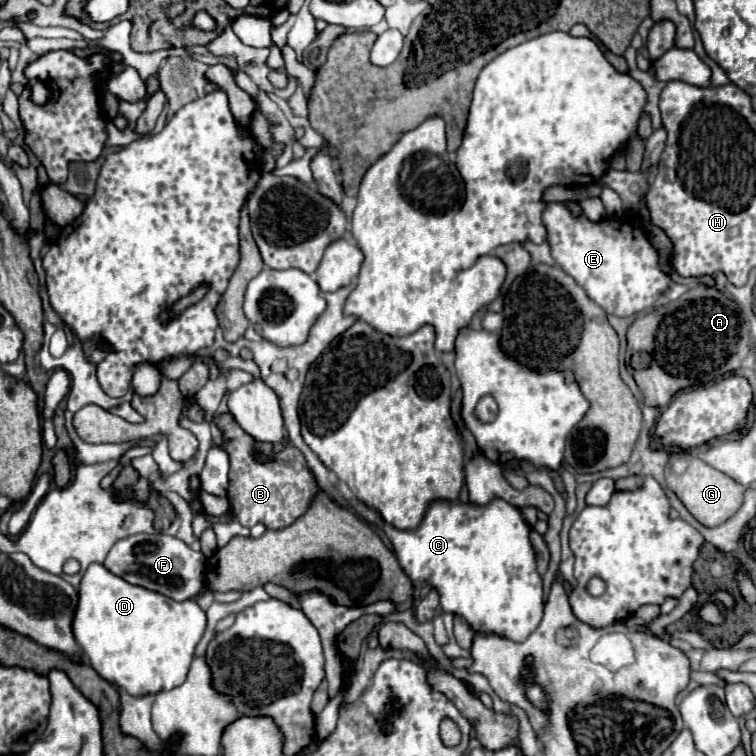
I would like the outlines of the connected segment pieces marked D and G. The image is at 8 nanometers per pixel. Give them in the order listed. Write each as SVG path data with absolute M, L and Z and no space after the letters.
M90 564L80 584L78 612L74 616L74 638L78 640L82 652L88 656L90 666L112 686L126 690L130 696L158 694L162 690L172 690L186 680L188 668L194 658L194 648L206 630L206 614L196 604L196 600L170 600L160 592L134 586L124 578L112 574L102 564Z
M680 452L672 456L672 462L666 468L666 486L682 500L686 510L704 526L718 526L726 522L738 508L742 506L742 496L746 486L738 484L724 472L708 466L700 458L692 456L690 452Z

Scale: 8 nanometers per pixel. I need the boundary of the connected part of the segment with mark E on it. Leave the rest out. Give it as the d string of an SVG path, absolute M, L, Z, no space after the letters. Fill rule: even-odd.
M552 202L546 204L542 212L542 224L554 262L570 274L606 314L626 318L648 310L672 284L670 274L660 268L660 252L652 246L642 218L634 212L626 212L626 218L608 216L600 222L592 222L586 216L572 216L566 204Z

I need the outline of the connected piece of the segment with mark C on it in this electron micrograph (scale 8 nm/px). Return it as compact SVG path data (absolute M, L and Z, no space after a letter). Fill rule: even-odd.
M496 498L484 506L472 502L436 500L428 506L422 522L414 530L398 530L386 522L380 524L388 536L396 560L414 586L432 586L440 596L444 614L458 614L478 634L498 634L514 642L526 640L538 628L544 612L542 578L536 570L536 552L530 542L530 526L522 512L512 504Z

